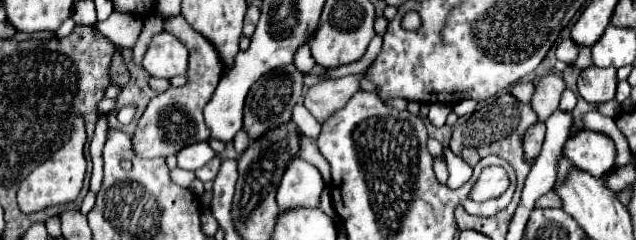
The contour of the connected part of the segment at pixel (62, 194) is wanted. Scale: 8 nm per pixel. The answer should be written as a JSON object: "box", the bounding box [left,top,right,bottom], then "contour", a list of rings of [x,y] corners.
{"box":[19,117,85,213],"contour":[[[77,117],[71,123],[71,137],[65,145],[61,145],[55,153],[51,153],[47,159],[43,159],[35,171],[31,171],[19,185],[19,207],[23,213],[37,213],[45,207],[53,207],[59,203],[75,201],[75,197],[81,191],[83,179],[85,179],[85,157],[83,157],[83,145],[85,145],[85,121],[83,117]]]}

